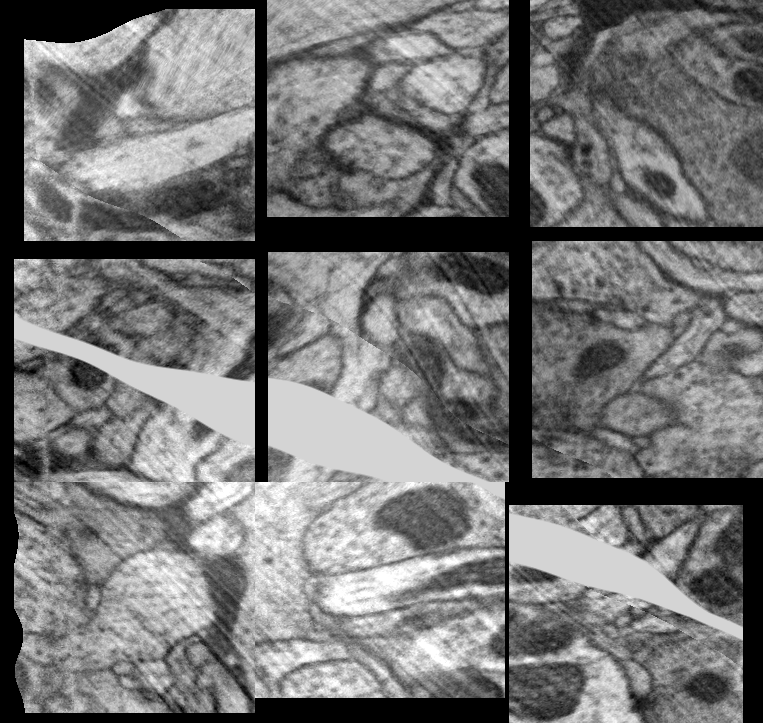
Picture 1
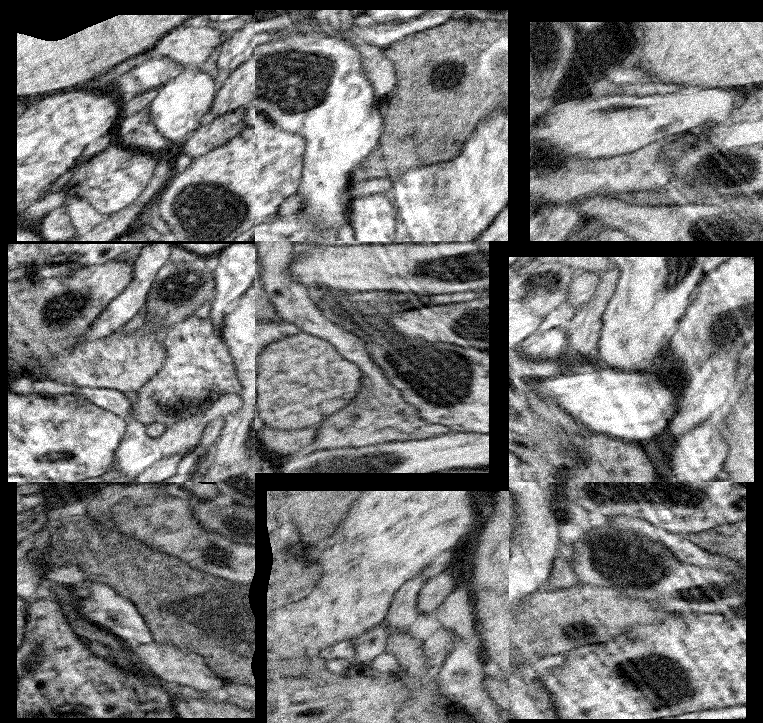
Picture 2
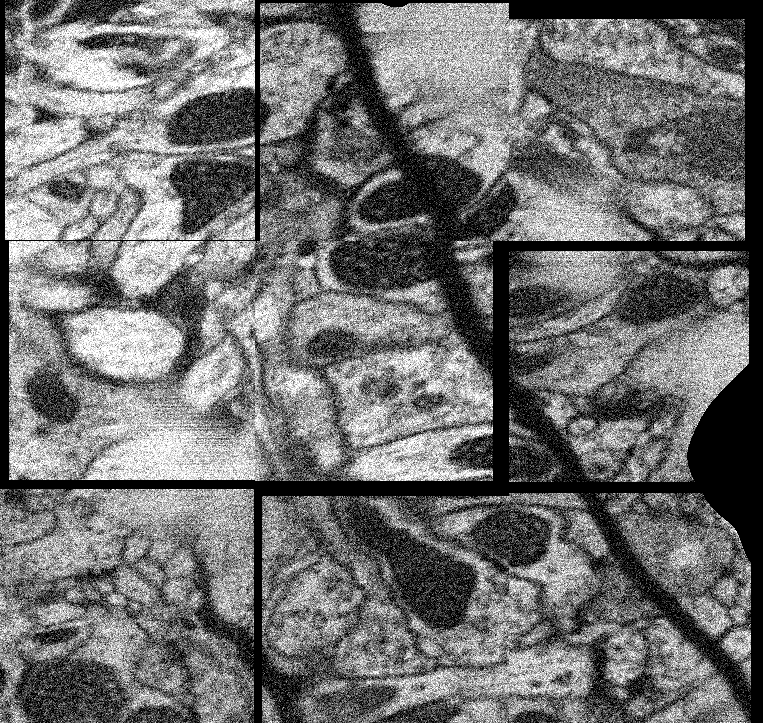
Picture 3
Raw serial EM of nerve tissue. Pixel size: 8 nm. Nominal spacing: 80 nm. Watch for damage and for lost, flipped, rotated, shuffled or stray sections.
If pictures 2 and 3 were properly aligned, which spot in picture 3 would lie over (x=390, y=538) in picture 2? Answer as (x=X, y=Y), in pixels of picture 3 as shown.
(x=106, y=508)

